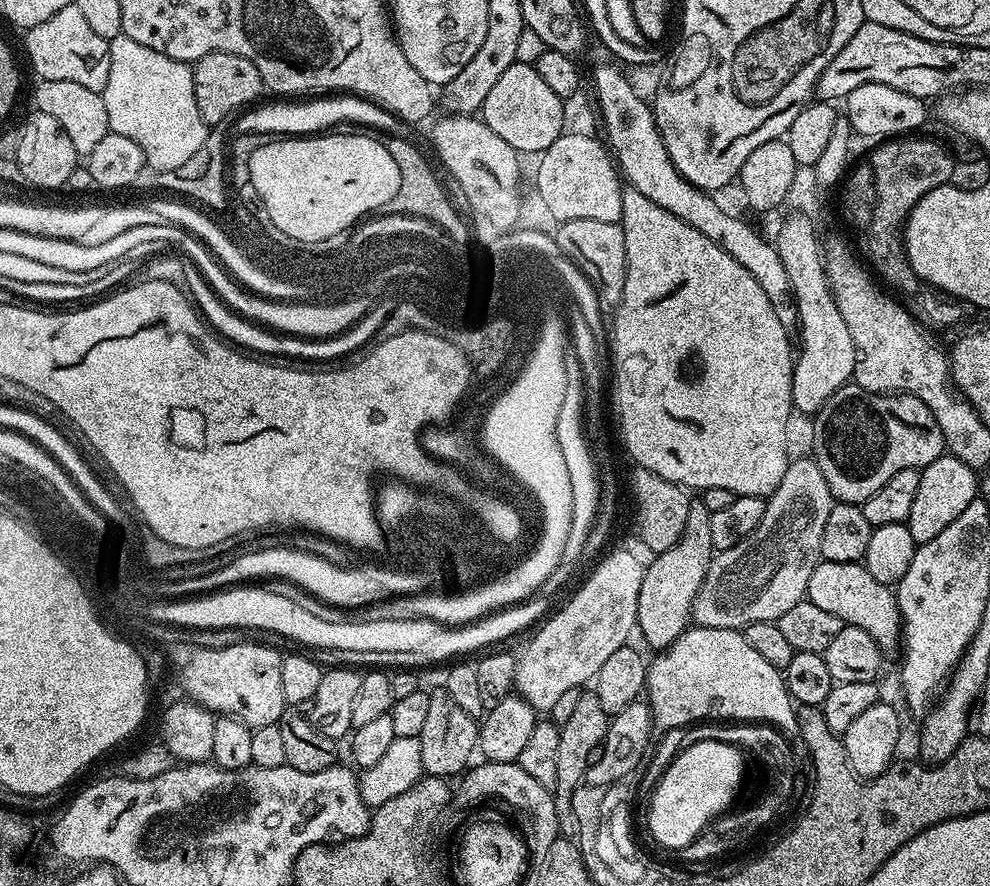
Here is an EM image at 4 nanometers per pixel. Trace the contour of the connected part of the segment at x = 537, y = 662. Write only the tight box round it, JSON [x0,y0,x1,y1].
[514,552,645,713]

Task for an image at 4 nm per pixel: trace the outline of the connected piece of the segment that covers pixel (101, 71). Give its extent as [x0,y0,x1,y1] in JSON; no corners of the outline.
[24,2,110,92]

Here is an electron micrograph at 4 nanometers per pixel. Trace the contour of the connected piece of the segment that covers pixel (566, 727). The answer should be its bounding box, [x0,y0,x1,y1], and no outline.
[554,691,610,838]

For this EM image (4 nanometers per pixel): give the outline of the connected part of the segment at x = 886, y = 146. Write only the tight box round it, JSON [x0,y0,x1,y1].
[864,136,956,296]

